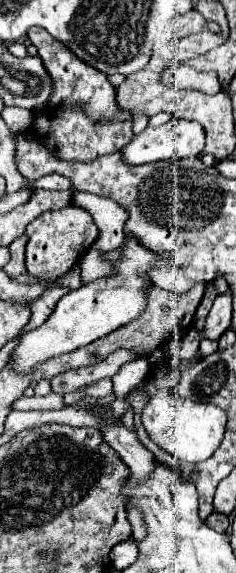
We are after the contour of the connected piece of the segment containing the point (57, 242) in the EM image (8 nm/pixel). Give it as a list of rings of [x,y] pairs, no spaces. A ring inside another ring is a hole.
[[[72,204],[55,212],[41,214],[35,222],[31,222],[25,230],[29,236],[27,242],[27,272],[39,280],[55,280],[57,276],[67,274],[79,260],[87,254],[93,240],[97,240],[99,230],[91,218],[91,214],[85,209]],[[91,230],[95,230],[95,236],[91,238]]]

